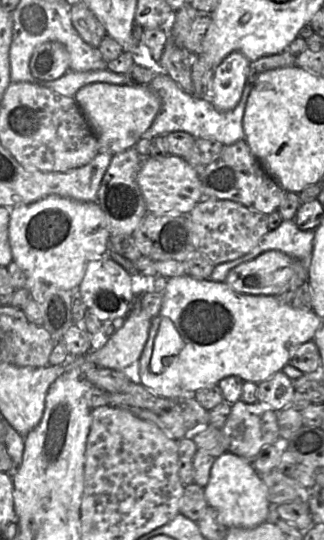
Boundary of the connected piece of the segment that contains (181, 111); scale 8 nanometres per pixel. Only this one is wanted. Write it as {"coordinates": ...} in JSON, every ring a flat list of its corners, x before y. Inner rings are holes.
{"coordinates":[[168,74,156,75,148,87,160,98,161,109,150,128,142,135,142,138,136,143,134,148,140,156,146,157,149,154,151,139,175,131,187,132,195,139,215,138,224,146,244,140,243,117,253,86,254,84,246,83,237,106,233,110,223,112,217,110,211,102,185,93]]}

